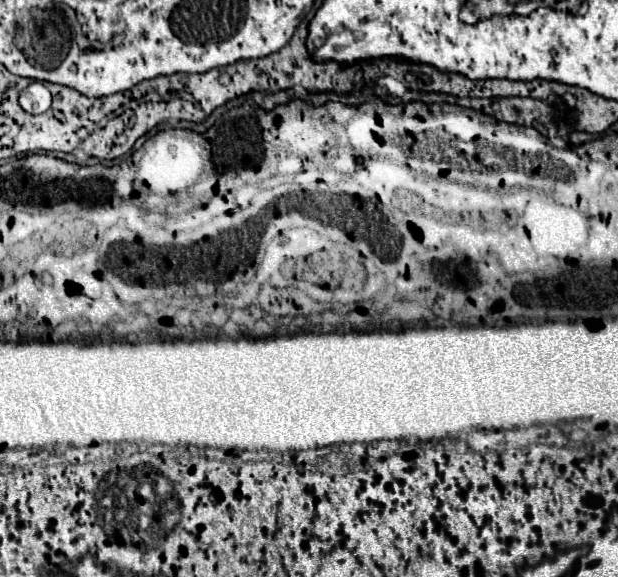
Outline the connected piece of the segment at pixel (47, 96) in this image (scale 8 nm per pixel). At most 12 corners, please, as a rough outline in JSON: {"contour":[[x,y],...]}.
{"contour":[[33,81],[21,91],[19,105],[31,115],[51,107],[51,93]]}

